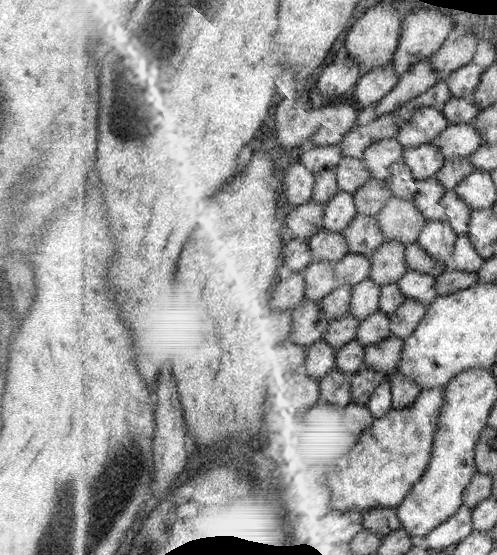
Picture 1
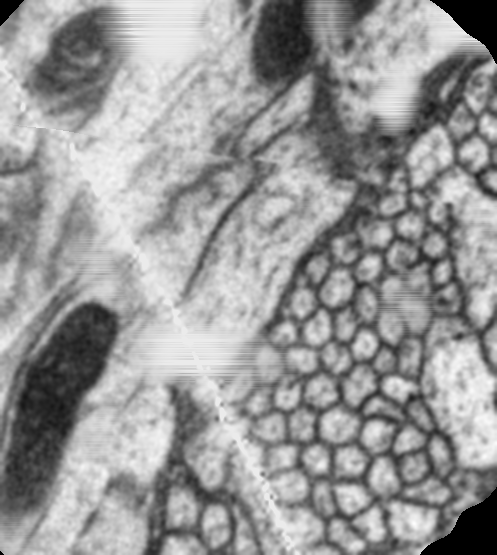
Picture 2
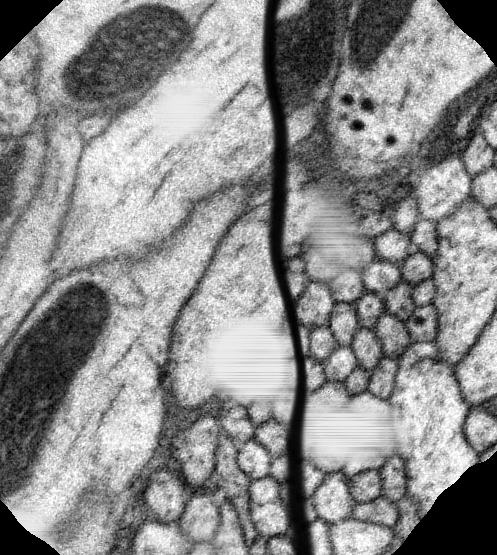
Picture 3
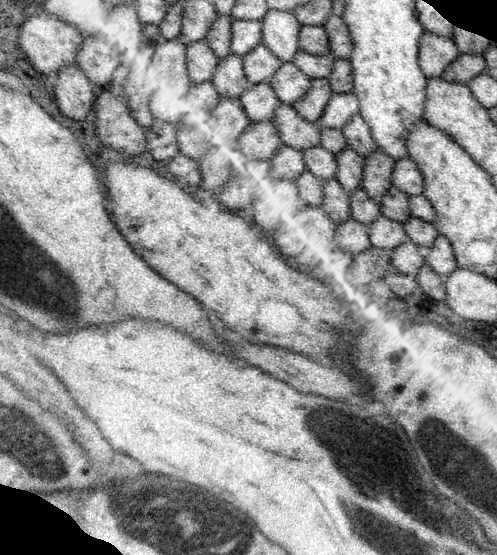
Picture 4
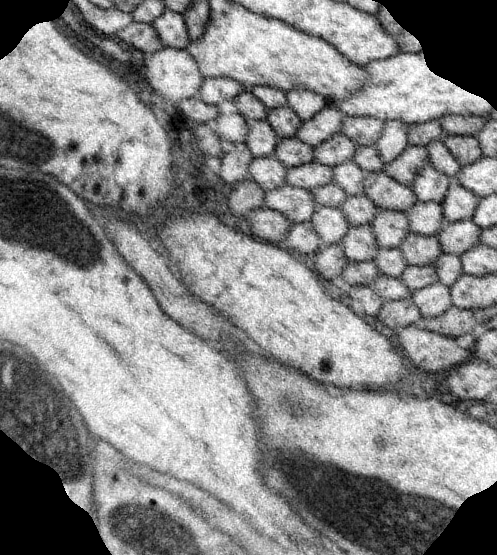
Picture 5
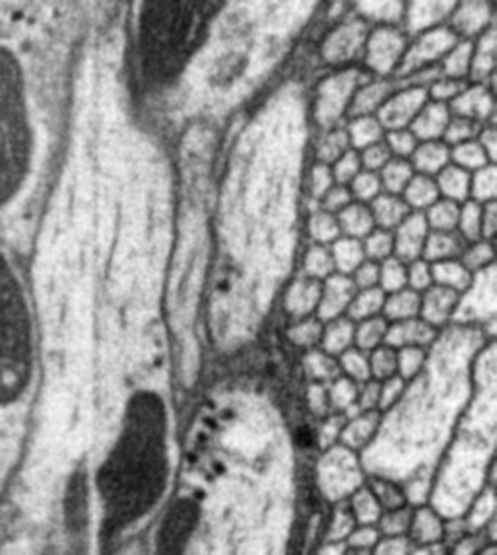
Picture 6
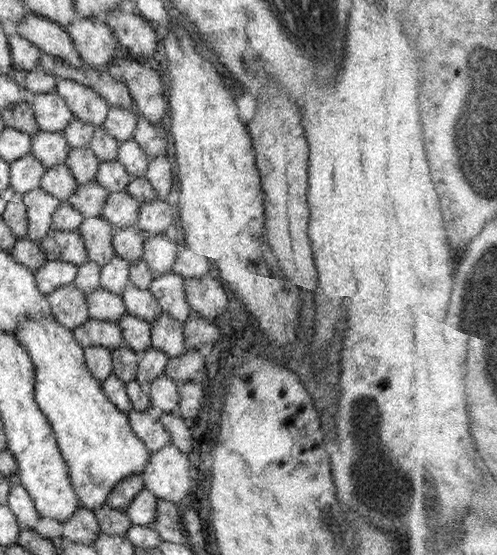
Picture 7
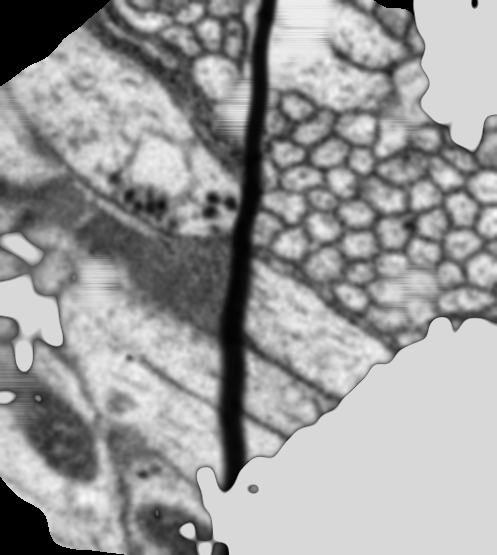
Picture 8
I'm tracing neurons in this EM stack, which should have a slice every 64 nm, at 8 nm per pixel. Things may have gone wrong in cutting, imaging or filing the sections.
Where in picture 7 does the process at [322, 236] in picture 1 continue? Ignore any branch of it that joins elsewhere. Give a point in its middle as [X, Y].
[121, 210]

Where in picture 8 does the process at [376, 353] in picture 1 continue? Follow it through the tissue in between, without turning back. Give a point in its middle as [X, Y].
[312, 131]

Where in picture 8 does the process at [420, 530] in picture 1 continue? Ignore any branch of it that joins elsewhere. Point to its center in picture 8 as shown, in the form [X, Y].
[361, 37]

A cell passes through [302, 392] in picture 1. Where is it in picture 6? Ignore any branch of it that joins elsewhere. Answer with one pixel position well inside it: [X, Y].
[316, 365]

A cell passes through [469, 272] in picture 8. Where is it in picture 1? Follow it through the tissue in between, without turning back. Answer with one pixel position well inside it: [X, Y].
[424, 160]

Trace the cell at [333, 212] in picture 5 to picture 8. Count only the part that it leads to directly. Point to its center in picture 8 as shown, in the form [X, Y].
[323, 228]

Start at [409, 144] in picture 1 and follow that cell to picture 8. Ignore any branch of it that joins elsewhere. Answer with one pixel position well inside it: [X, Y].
[463, 300]

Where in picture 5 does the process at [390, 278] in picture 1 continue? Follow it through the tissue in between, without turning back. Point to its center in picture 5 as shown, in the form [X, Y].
[386, 194]

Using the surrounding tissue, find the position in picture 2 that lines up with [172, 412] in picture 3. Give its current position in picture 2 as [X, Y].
[182, 429]

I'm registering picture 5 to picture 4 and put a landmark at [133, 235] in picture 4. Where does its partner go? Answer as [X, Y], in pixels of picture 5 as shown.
[317, 369]

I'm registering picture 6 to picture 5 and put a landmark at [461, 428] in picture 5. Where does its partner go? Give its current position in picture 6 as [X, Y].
[297, 22]

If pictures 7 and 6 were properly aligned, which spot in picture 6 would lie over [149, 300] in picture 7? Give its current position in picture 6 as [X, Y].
[361, 295]

